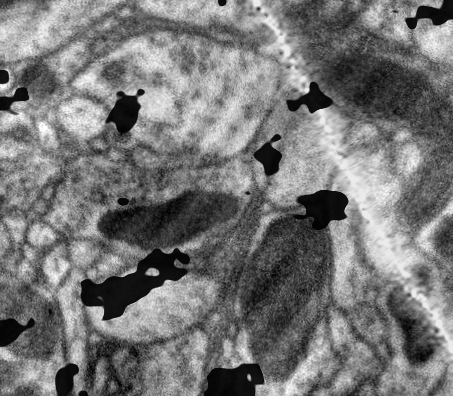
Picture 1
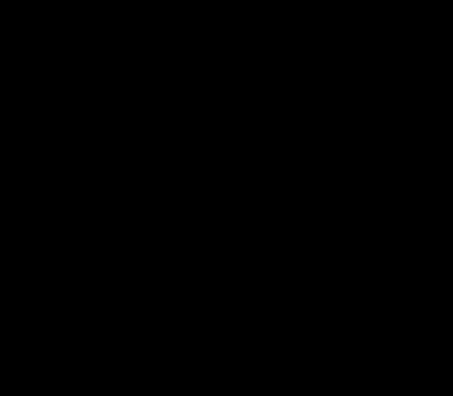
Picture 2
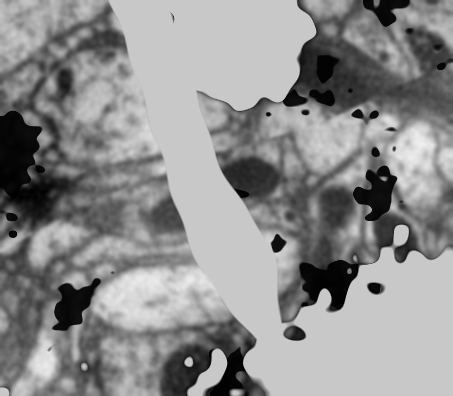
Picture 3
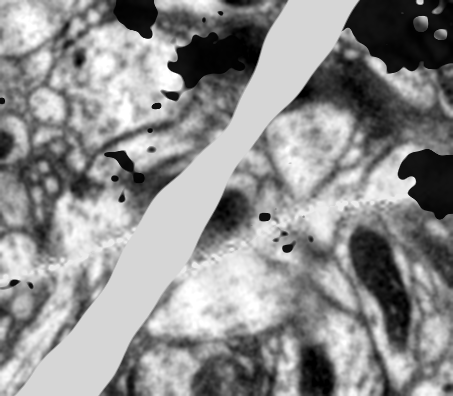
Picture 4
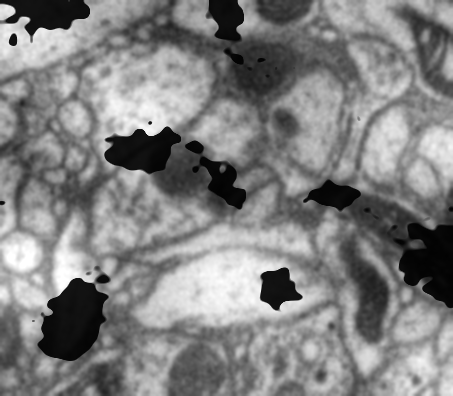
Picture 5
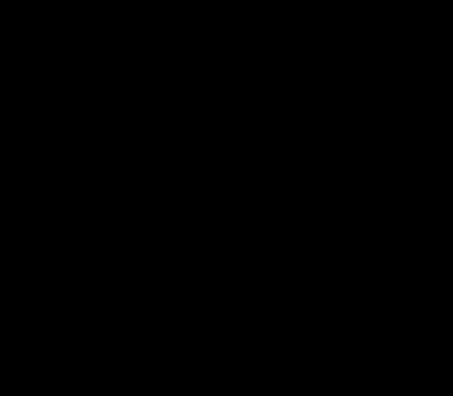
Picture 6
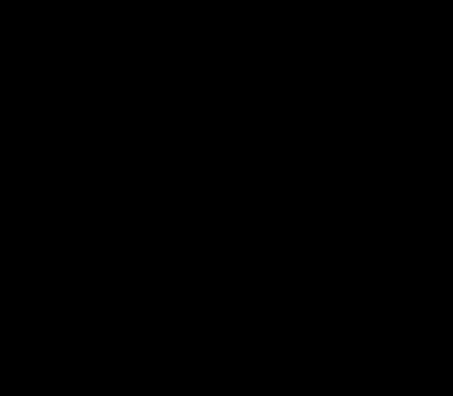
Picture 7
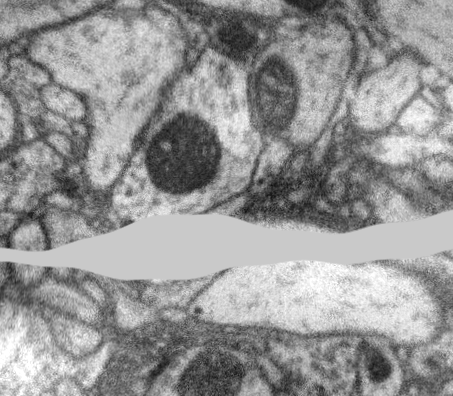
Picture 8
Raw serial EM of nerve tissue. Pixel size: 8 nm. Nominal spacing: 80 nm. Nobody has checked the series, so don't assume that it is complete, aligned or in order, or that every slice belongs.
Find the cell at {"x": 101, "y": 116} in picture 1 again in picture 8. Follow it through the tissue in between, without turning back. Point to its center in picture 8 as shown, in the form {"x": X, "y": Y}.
{"x": 65, "y": 104}

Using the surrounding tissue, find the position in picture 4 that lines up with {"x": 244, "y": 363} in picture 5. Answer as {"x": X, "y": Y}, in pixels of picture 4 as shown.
{"x": 277, "y": 374}

